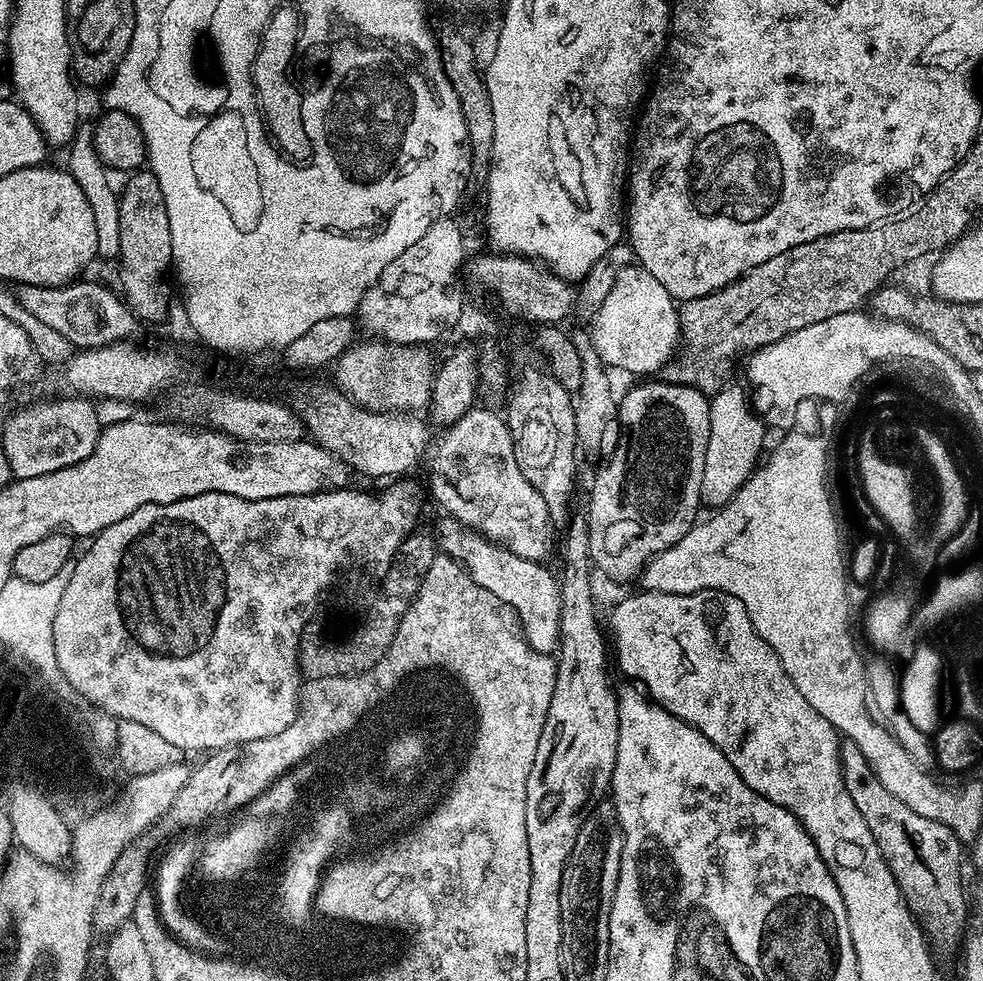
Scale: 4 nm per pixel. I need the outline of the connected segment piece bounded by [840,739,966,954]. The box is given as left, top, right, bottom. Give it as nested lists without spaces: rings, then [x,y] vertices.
[[[841,739],[840,765],[846,790],[854,798],[854,806],[862,813],[882,858],[890,866],[903,898],[916,917],[931,947],[939,954],[959,949],[966,927],[966,896],[962,886],[962,842],[948,826],[934,819],[915,814],[914,810],[894,798],[878,780],[878,774],[870,770],[866,754],[854,746],[854,742]]]

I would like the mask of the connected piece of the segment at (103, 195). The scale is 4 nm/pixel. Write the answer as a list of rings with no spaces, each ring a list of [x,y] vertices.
[[[79,83],[75,90],[77,99],[77,113],[80,124],[75,130],[75,137],[68,146],[68,164],[67,171],[78,186],[82,189],[90,208],[94,213],[94,224],[97,227],[98,246],[96,247],[97,255],[103,259],[115,261],[120,254],[121,242],[119,241],[119,197],[116,190],[113,190],[112,184],[108,178],[109,171],[98,158],[96,147],[93,142],[95,132],[95,121],[99,119],[104,110],[103,95],[101,91],[93,84]]]

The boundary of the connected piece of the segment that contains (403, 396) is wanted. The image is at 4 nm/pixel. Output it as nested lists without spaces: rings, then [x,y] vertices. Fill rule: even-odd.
[[[375,338],[367,341],[369,344],[360,344],[361,342],[353,343],[351,348],[346,349],[343,354],[336,359],[334,371],[336,371],[335,387],[339,389],[343,395],[347,396],[352,403],[357,404],[359,408],[369,408],[372,412],[403,412],[405,414],[416,414],[421,410],[419,408],[427,409],[432,402],[432,381],[434,379],[434,364],[432,368],[432,356],[428,353],[429,349],[424,346],[413,346],[410,344],[389,344],[383,340]]]

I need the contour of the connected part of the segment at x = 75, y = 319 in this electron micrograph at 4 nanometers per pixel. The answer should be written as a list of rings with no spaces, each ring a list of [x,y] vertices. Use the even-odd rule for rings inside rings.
[[[83,280],[66,284],[63,288],[21,284],[14,293],[23,308],[30,310],[34,318],[46,322],[46,326],[58,330],[58,334],[69,340],[73,349],[101,348],[107,344],[131,341],[133,339],[131,336],[138,327],[138,321],[132,315],[131,308],[115,291],[112,293],[110,289],[103,288],[92,280]]]

